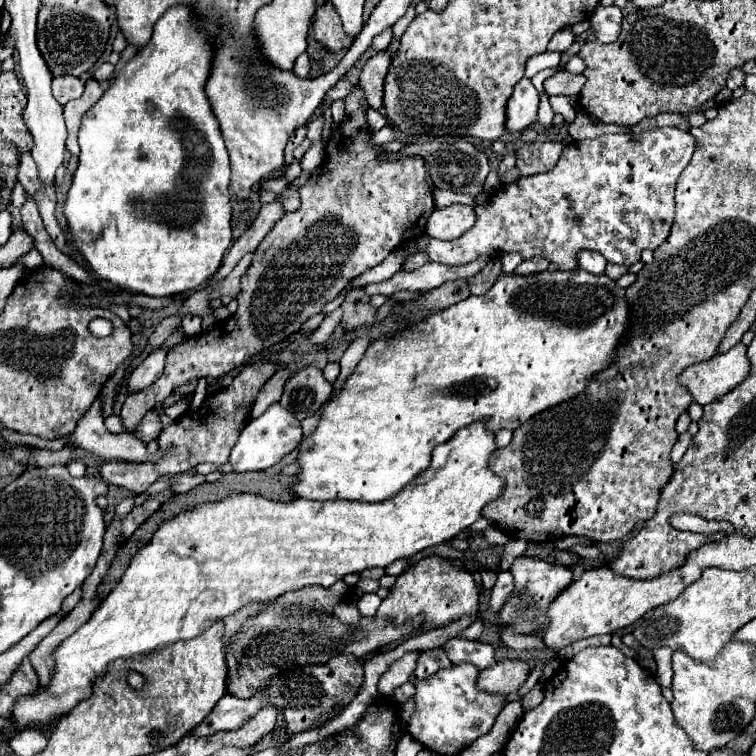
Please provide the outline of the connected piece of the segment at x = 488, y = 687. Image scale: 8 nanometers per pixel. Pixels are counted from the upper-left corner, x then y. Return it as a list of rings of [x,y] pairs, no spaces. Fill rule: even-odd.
[[[503,660],[485,668],[477,676],[477,688],[489,694],[511,694],[517,692],[519,686],[525,682],[529,668],[521,660]]]

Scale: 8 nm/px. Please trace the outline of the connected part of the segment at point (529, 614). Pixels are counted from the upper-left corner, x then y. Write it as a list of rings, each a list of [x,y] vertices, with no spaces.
[[[517,556],[509,568],[509,572],[515,578],[515,592],[507,600],[507,604],[501,610],[501,624],[513,626],[521,634],[539,634],[541,628],[545,628],[545,612],[547,606],[553,602],[553,598],[567,588],[567,584],[573,580],[573,574],[567,566],[559,566],[547,560],[531,558],[531,556]]]

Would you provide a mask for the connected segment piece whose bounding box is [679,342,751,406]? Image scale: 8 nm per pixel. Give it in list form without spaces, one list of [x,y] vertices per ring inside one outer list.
[[[739,342],[729,352],[685,368],[679,376],[679,384],[689,388],[693,402],[705,406],[733,390],[749,374],[749,370],[751,364],[747,358],[747,346]]]

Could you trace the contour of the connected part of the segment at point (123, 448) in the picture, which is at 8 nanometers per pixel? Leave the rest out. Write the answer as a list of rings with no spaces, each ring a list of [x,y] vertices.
[[[99,398],[77,422],[75,430],[65,436],[67,444],[75,448],[83,448],[104,461],[145,462],[149,458],[145,444],[139,438],[131,436],[131,433],[109,432],[103,424],[103,416],[97,414],[97,404]]]

